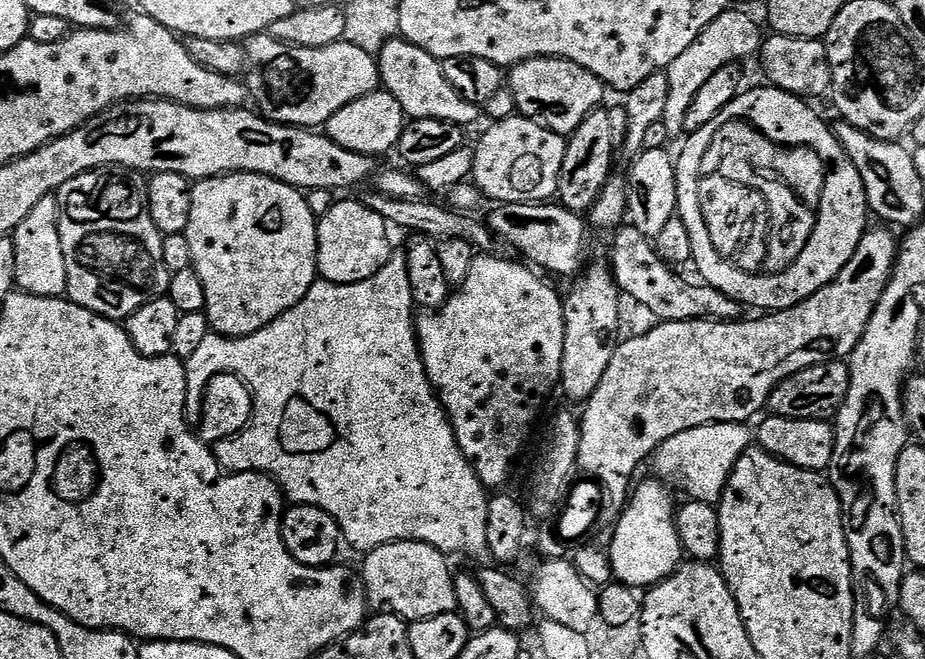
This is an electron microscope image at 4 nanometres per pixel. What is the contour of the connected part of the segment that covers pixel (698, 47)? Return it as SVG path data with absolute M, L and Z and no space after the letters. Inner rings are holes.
M729 10L714 18L714 22L710 22L710 26L706 26L702 34L694 38L693 44L679 58L674 58L674 62L666 69L670 95L666 97L666 112L662 122L669 138L685 135L686 110L690 110L694 94L706 86L706 78L711 78L714 70L722 70L722 66L727 64L744 62L747 56L755 57L759 53L762 43L759 26L746 13L736 11Z

